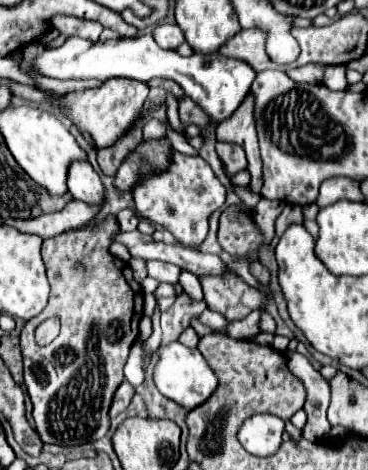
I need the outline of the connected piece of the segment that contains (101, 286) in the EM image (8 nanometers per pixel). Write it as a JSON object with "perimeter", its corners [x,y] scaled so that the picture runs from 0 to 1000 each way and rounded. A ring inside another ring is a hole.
{"perimeter":[[[296,455],[274,472],[171,494],[149,506],[117,511],[117,557],[139,611],[139,634],[128,655],[84,677],[57,702],[57,753],[63,753],[63,813],[90,855],[90,894],[101,919],[122,945],[209,949],[258,940],[296,919],[296,864],[318,821],[334,813],[334,779],[351,757],[351,740],[378,715],[378,685],[389,672],[389,621],[361,596],[356,568],[296,536],[296,523],[323,489],[318,460]],[[122,677],[166,677],[166,711],[133,736],[101,736],[95,698]]]}

